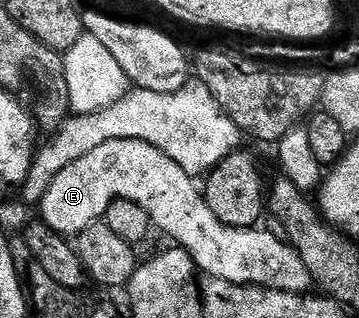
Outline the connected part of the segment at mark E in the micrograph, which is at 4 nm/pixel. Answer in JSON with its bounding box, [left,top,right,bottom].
[39,139,315,295]

